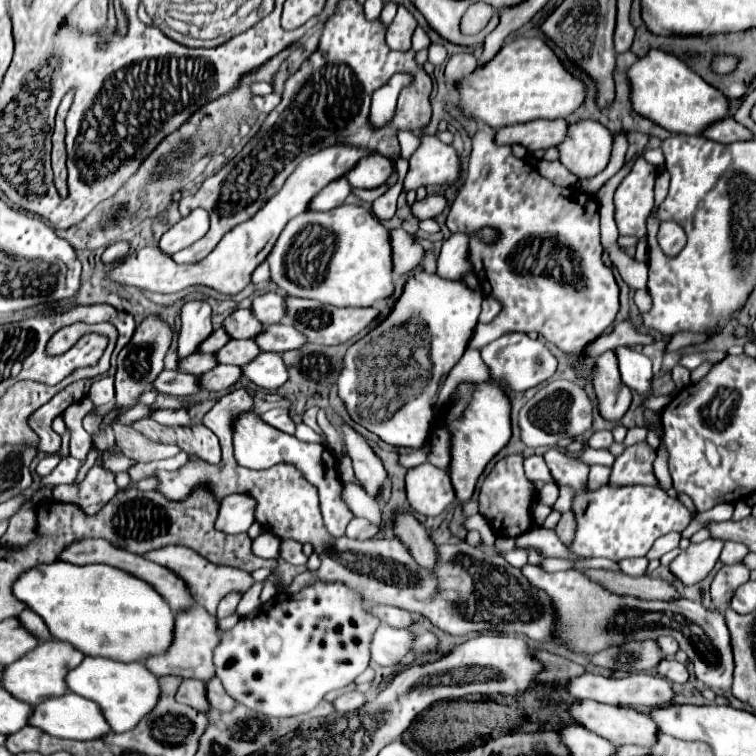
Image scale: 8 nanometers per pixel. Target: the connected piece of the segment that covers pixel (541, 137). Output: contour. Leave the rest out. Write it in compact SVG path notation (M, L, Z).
M538 119L522 125L510 125L498 129L496 143L522 143L528 151L550 149L566 139L570 123L566 119Z

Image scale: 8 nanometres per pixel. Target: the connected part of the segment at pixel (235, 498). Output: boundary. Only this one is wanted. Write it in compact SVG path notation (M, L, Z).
M228 495L216 519L216 529L226 533L244 533L254 523L254 499L250 495Z

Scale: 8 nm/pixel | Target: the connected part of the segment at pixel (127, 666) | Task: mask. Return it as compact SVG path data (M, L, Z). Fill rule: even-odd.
M84 657L84 661L68 673L66 683L72 693L102 707L114 733L124 733L138 725L138 719L146 717L156 707L160 693L160 677L154 677L144 663L118 663L102 657Z

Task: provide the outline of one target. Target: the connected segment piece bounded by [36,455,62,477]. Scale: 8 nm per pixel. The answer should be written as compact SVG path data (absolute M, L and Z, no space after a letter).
M54 455L54 457L44 457L44 459L38 463L36 473L38 473L38 475L42 475L42 477L44 477L44 475L48 475L48 473L52 473L52 471L54 471L54 467L56 467L60 461L62 461L62 457L56 457L56 455Z

